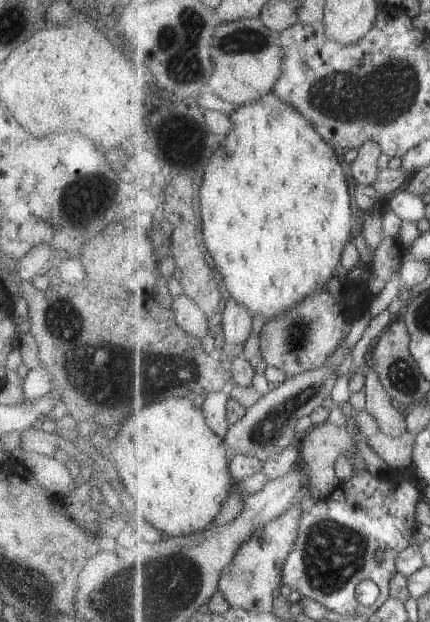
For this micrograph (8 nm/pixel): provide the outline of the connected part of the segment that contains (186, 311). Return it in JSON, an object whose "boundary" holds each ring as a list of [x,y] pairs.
{"boundary":[[[185,292],[176,297],[174,302],[174,314],[178,319],[178,324],[195,337],[201,339],[210,335],[209,317]]]}

